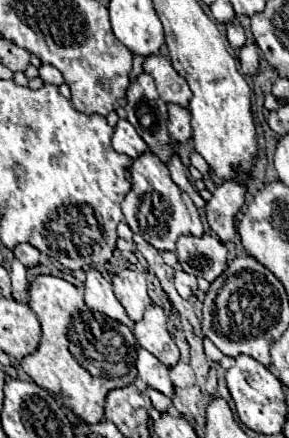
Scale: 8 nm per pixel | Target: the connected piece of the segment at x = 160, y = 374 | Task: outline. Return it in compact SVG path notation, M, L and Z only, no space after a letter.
M139 349L139 357L137 357L137 371L139 377L153 389L165 393L165 395L173 395L173 383L169 379L169 367L163 365L155 355L151 355L145 349Z

